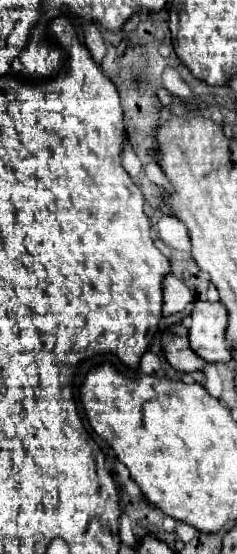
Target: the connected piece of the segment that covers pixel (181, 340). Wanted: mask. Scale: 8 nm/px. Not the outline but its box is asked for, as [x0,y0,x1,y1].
[161,324,205,372]

